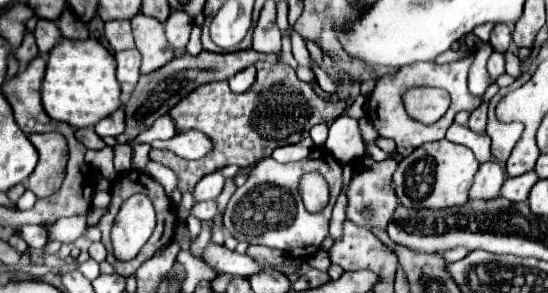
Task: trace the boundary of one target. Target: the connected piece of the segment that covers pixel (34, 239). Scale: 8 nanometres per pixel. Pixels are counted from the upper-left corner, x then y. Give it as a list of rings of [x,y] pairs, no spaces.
[[[26,225],[26,227],[18,227],[16,235],[20,235],[30,247],[44,247],[46,245],[46,237],[48,237],[48,231],[44,227]]]

